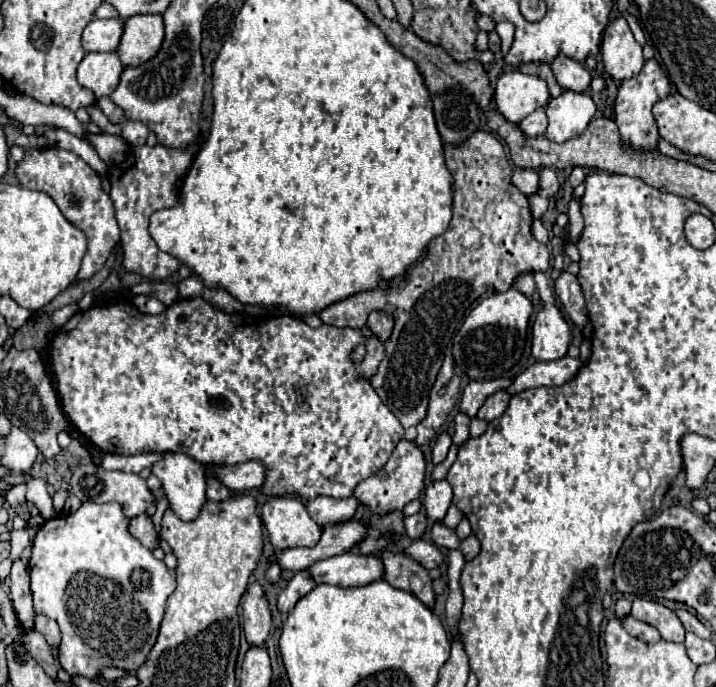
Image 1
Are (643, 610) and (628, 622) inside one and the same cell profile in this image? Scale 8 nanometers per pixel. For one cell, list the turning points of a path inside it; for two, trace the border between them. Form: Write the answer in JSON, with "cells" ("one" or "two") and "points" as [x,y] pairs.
{"cells":"two","points":[[630,616],[639,621],[645,621],[645,623],[654,625],[659,630],[662,638]]}

